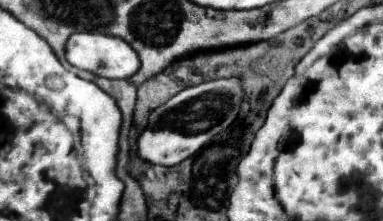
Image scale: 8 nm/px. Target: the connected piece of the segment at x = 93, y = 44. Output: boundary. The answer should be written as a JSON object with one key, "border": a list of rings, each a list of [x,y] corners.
{"border":[[[96,32],[72,34],[68,38],[68,42],[66,42],[66,56],[68,56],[68,62],[72,66],[82,68],[82,70],[88,70],[88,72],[92,72],[96,76],[112,78],[112,80],[130,78],[140,68],[140,58],[132,50],[132,46],[128,46],[128,42],[124,42],[122,38],[116,38],[116,36],[96,34]]]}

